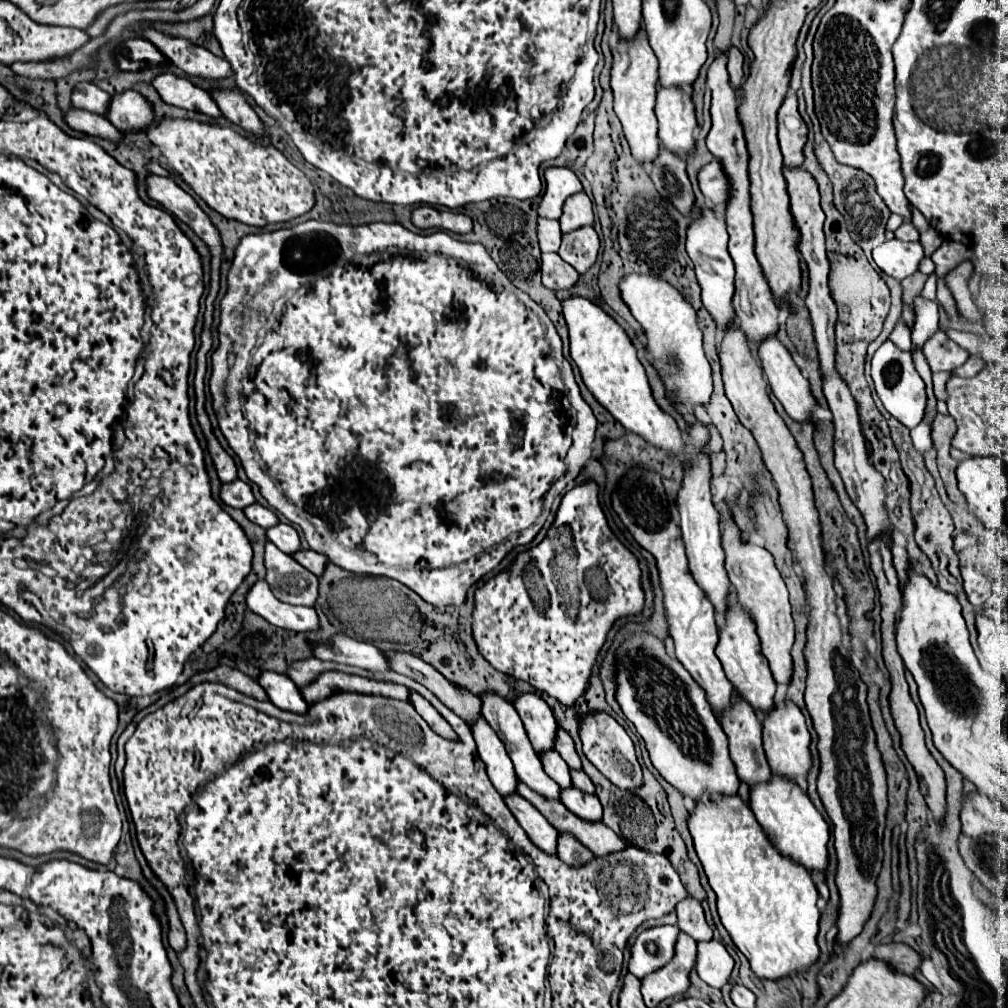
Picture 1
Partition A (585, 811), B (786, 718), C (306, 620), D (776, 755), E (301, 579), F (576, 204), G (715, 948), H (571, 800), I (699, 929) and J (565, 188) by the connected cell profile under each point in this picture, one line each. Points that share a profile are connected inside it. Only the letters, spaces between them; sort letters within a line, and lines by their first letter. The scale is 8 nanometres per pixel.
A H
B D
C
E
F
G
I
J

